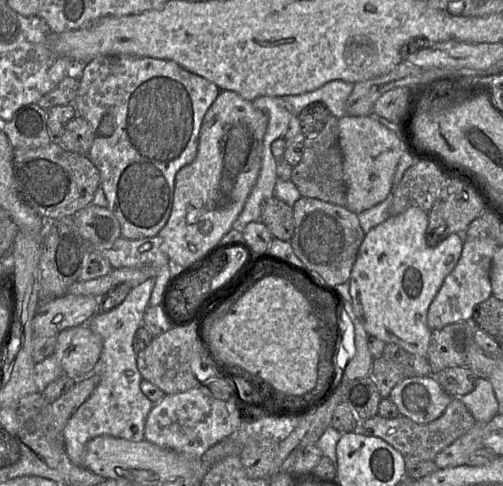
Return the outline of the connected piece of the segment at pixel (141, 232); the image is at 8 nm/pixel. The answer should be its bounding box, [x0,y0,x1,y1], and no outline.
[73,55,220,240]

